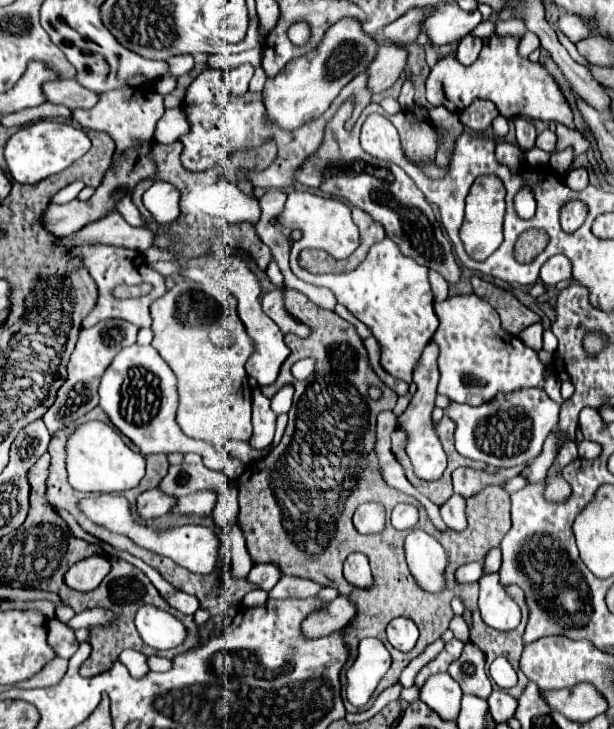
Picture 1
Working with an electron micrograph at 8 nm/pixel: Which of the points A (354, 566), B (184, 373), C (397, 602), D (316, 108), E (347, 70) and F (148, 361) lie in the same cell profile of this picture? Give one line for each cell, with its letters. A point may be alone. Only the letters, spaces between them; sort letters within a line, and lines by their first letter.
A
B
C
D E
F

